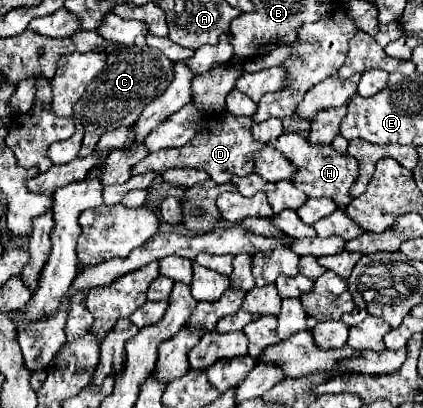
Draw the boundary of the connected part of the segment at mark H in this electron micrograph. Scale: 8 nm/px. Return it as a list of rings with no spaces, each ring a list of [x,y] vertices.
[[[282,134],[272,142],[296,168],[294,182],[296,186],[312,186],[312,196],[314,198],[332,198],[338,202],[338,206],[348,206],[352,202],[350,188],[358,178],[358,160],[350,154],[340,154],[334,150],[332,144],[322,146],[322,144],[310,144],[304,136],[300,134]]]

